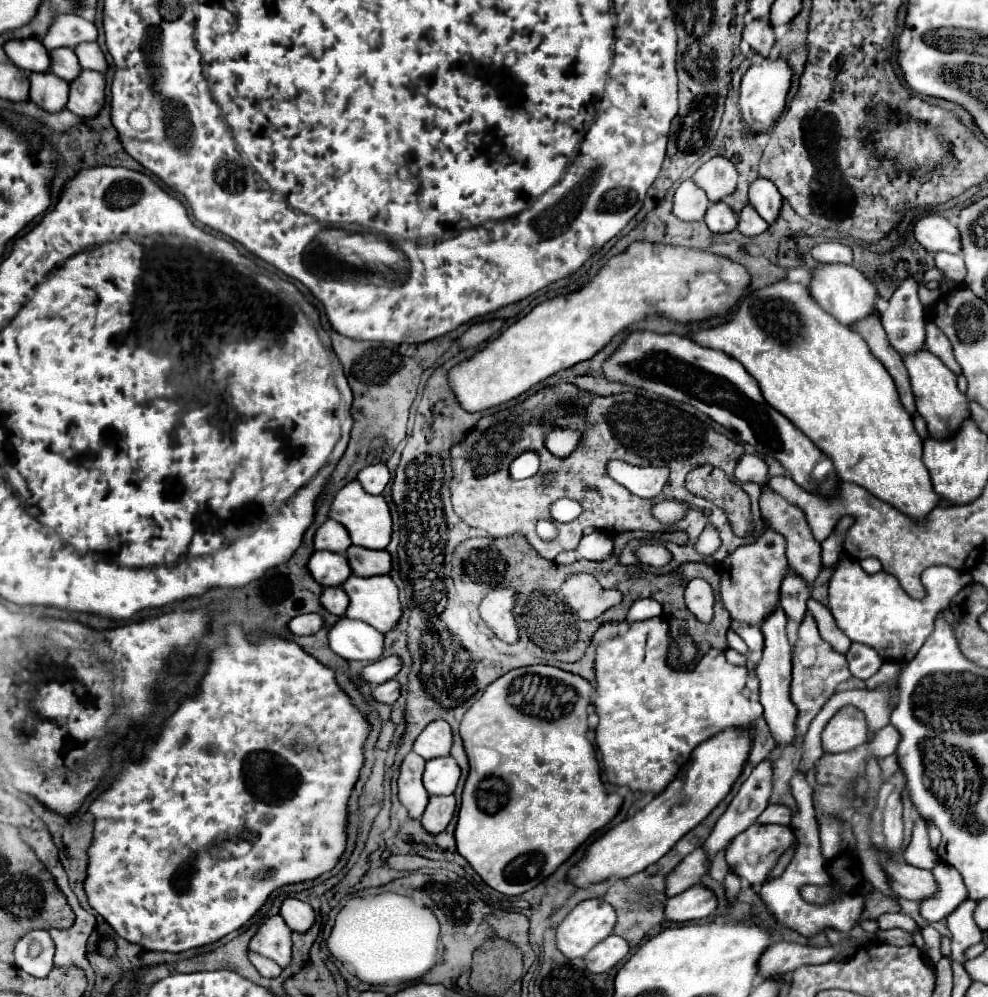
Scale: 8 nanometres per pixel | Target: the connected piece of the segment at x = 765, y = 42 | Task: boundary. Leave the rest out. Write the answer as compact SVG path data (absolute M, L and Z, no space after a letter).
M752 20L746 24L742 40L746 44L750 44L750 48L756 54L768 58L772 52L772 46L774 46L774 30L768 20Z

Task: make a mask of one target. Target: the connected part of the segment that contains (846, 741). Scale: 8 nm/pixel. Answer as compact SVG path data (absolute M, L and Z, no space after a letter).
M854 706L840 708L822 730L824 752L850 752L866 742L864 714Z

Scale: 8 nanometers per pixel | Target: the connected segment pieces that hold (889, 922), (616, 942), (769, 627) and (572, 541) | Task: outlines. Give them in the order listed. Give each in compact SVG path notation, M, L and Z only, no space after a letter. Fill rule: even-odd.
M898 912L898 914L882 914L882 916L878 918L878 926L880 926L882 930L902 928L902 930L906 930L906 932L914 932L914 930L918 928L916 922L914 922L910 916L902 914L902 912Z
M610 934L608 938L604 938L600 944L596 944L588 954L586 954L586 966L590 972L608 972L610 968L614 968L620 960L626 958L626 954L630 952L628 942L622 936Z
M776 606L772 614L768 614L762 622L762 634L764 634L764 656L756 666L756 676L760 680L760 704L764 706L764 720L770 726L770 732L776 740L776 744L782 746L792 746L796 740L796 716L798 708L790 700L790 644L786 638L786 622L788 618L784 616L784 610Z
M556 384L542 388L536 394L530 394L524 402L508 410L502 410L492 416L484 416L476 424L476 428L468 434L466 440L452 446L450 456L452 456L454 478L450 482L450 492L452 492L454 512L468 526L482 528L492 538L520 532L526 536L526 540L534 546L534 550L542 558L554 558L564 550L576 548L576 544L582 538L582 530L586 526L596 526L604 532L618 532L620 522L624 522L624 532L626 530L646 530L646 532L686 530L690 538L688 552L692 552L692 546L708 520L720 532L722 546L714 554L714 562L722 562L724 556L734 552L740 544L746 544L746 538L738 538L732 532L726 514L720 508L716 508L712 502L704 498L692 496L684 488L684 478L690 470L702 464L712 464L724 470L730 480L734 480L732 472L742 454L744 448L740 442L734 442L724 434L718 434L710 424L698 420L696 416L684 410L678 410L672 404L660 400L648 400L634 392L608 396L608 398L590 396L588 392L578 390L574 384ZM550 422L558 426L584 430L582 446L576 448L576 452L572 452L564 460L554 458L544 446L544 432L550 428ZM526 450L538 452L542 466L536 476L516 482L510 478L508 466L516 456L520 456ZM612 458L620 458L636 466L668 466L670 478L664 486L664 492L650 500L634 496L606 474L606 462ZM546 472L556 474L554 484L544 484L542 478ZM560 498L578 500L582 506L582 514L572 522L558 524L560 534L556 540L540 542L536 536L536 522L540 518L552 518L550 506ZM662 500L680 500L694 504L696 508L690 510L686 518L678 520L674 528L668 528L660 524L652 514L652 508ZM700 508L712 510L712 516L710 518L702 516Z

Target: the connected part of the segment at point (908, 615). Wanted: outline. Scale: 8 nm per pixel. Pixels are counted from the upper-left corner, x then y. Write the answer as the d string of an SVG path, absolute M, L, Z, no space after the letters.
M842 560L830 578L830 612L838 628L852 640L874 648L882 660L908 664L920 650L924 640L932 634L934 620L940 610L948 608L952 596L972 582L970 572L960 572L946 566L932 566L924 570L924 600L912 600L900 582L888 572L866 574L856 560Z

